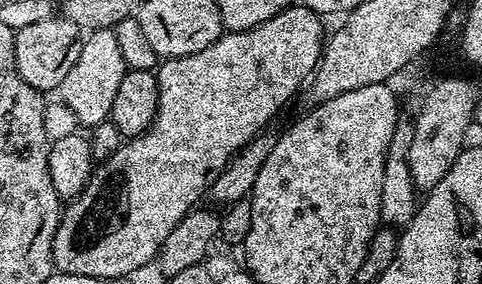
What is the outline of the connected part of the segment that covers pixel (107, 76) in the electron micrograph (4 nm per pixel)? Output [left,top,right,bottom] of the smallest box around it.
[59,29,126,128]

